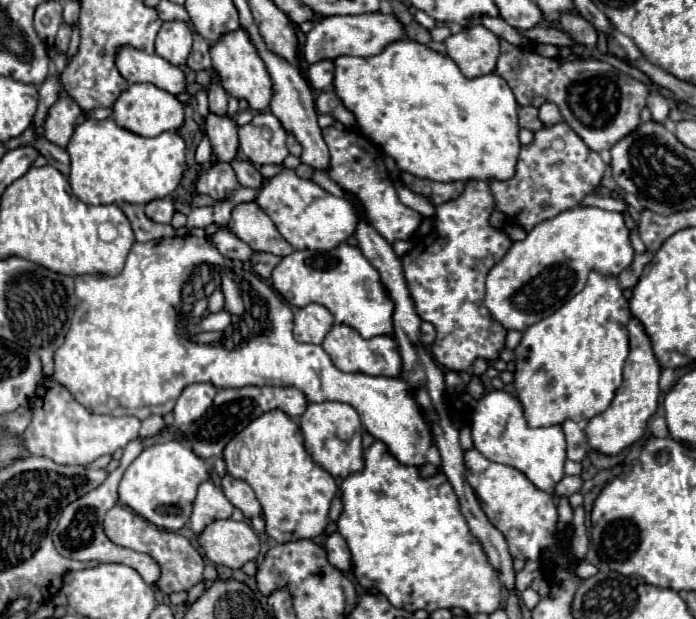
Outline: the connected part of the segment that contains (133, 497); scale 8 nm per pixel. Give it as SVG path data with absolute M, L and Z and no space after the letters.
M178 440L152 444L126 468L118 496L122 504L144 516L148 522L166 530L180 530L192 514L192 504L202 482L210 480L206 462Z

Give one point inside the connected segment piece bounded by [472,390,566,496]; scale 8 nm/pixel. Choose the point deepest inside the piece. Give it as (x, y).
(500, 431)

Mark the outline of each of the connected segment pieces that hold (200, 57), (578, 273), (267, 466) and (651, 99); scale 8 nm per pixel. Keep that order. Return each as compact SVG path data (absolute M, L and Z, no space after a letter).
M194 34L194 46L188 58L188 66L192 70L208 70L212 68L212 58L210 58L210 44L204 42L202 36Z
M576 206L560 212L550 220L540 222L534 230L528 232L524 240L512 244L508 254L490 270L486 278L484 304L506 330L524 332L528 326L540 322L540 318L546 318L548 314L554 314L556 310L560 310L560 302L574 298L584 288L588 272L596 270L602 274L618 276L624 268L630 266L632 258L634 258L634 250L630 246L628 228L624 226L620 212L608 212L594 206L588 206L588 208Z
M272 410L250 422L224 450L226 468L234 478L246 480L262 504L266 534L284 544L316 538L328 526L330 502L338 486L328 470L314 464L304 448L304 436L298 424L282 410Z
M650 92L650 96L648 96L648 108L652 112L652 120L662 122L662 120L668 118L670 102L664 96L660 96L658 92Z

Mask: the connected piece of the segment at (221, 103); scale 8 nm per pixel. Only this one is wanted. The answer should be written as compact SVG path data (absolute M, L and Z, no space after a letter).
M216 76L214 82L208 86L208 102L210 102L210 110L214 114L226 114L226 106L228 106L228 92L224 90L224 86L220 84L220 78Z

